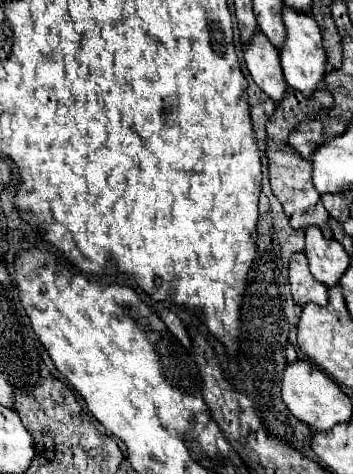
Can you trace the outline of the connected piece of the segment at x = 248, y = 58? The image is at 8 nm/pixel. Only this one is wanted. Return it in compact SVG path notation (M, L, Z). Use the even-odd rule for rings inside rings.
M257 33L249 45L243 45L245 65L253 77L253 81L275 101L279 103L285 99L285 91L289 85L283 79L279 49L263 35Z

